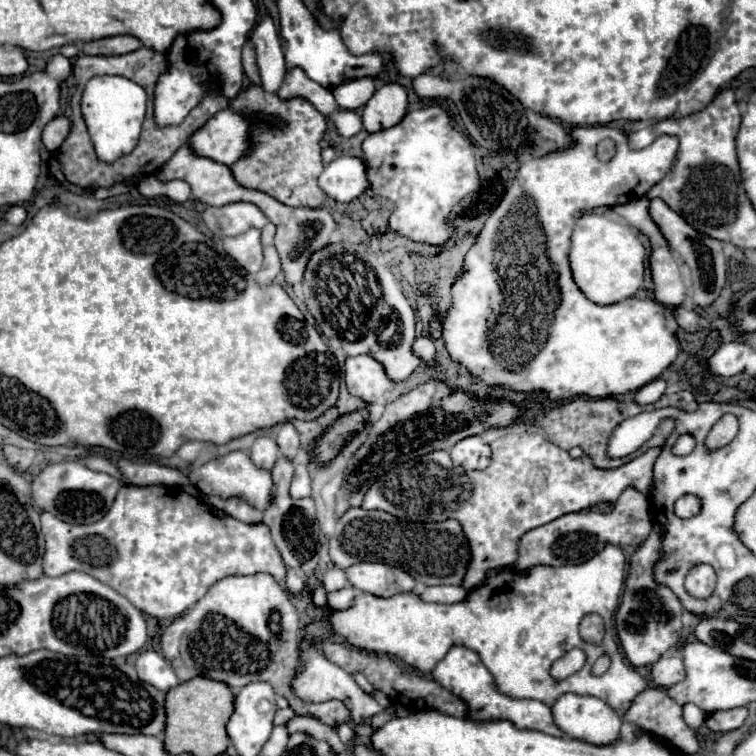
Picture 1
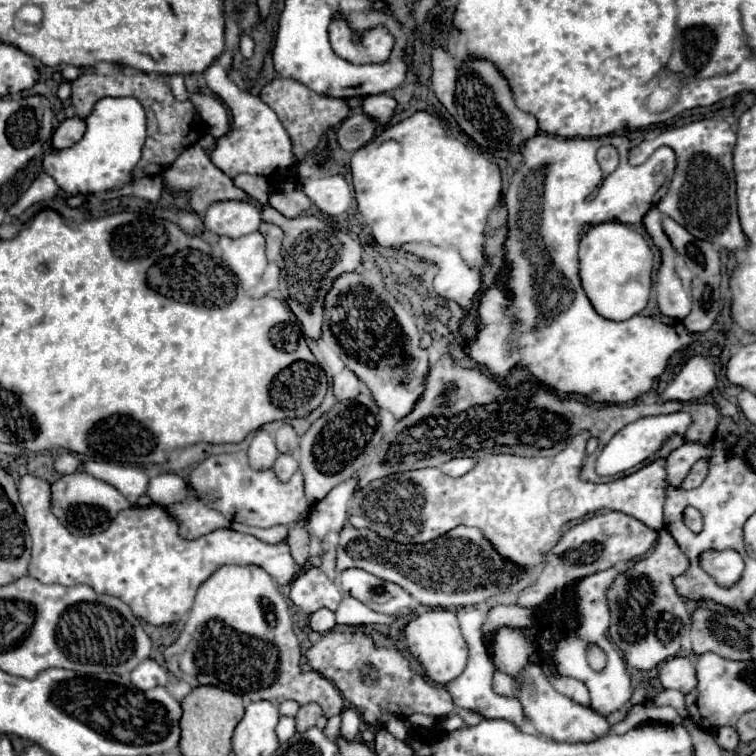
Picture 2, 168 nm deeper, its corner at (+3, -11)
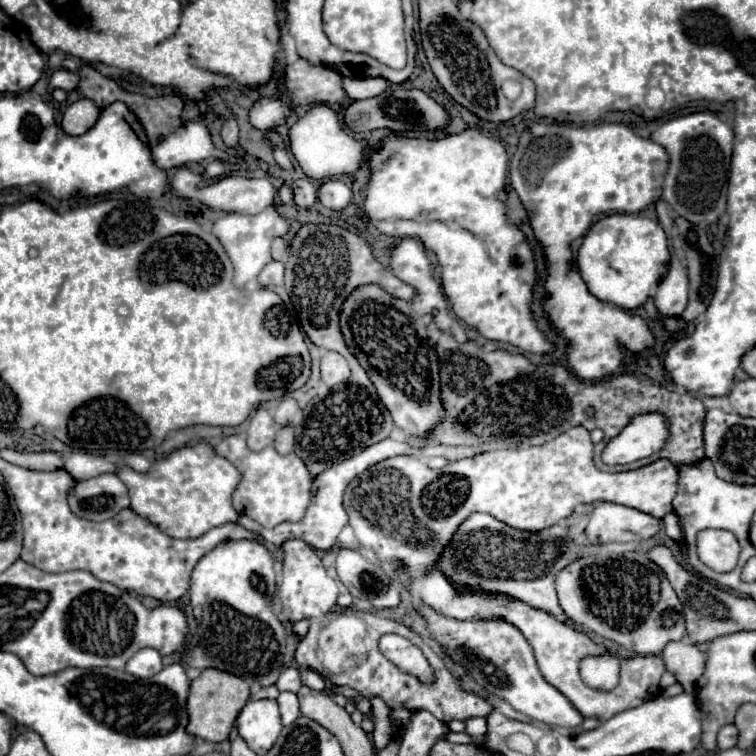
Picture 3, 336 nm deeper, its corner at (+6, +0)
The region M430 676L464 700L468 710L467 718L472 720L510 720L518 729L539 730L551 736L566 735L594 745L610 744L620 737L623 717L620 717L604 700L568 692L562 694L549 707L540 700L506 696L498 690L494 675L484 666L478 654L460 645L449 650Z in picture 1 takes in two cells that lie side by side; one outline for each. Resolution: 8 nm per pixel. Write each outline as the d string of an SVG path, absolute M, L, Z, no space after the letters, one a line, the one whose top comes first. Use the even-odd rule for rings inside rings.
M456 645L446 654L446 657L435 666L431 678L459 696L467 704L467 718L472 720L510 720L518 729L531 729L551 734L551 736L562 736L563 732L554 722L551 707L529 698L512 698L498 690L494 675L484 666L482 659L469 648Z
M568 692L562 694L551 706L556 726L569 738L585 740L594 745L606 745L620 737L623 717L620 717L610 705L595 696L579 695Z

